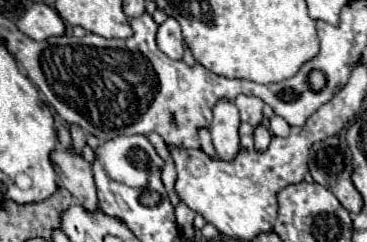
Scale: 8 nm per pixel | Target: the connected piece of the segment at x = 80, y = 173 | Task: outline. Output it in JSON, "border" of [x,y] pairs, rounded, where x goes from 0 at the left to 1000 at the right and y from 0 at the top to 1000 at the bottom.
{"border":[[[166,612],[150,620],[139,661],[144,661],[144,686],[161,727],[166,769],[199,802],[210,843],[221,843],[243,876],[270,868],[248,678],[237,678],[226,661],[226,645],[215,645],[215,628],[199,612],[193,620],[166,620]]]}

